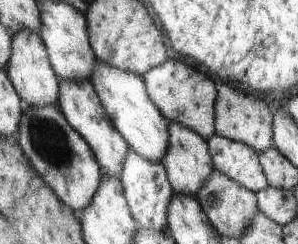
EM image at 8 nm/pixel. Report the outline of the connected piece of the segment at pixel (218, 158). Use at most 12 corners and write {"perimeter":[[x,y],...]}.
{"perimeter":[[216,134],[216,170],[254,194],[268,186],[253,148]]}

